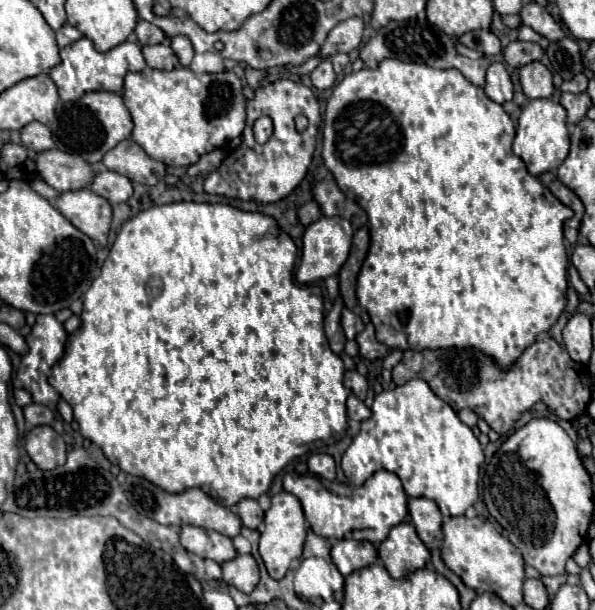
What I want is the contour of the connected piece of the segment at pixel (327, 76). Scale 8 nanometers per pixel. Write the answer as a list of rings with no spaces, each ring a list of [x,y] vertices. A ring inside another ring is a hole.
[[[330,59],[320,61],[320,65],[312,71],[310,79],[312,79],[312,83],[314,83],[316,89],[328,89],[328,87],[332,87],[334,81],[336,81],[336,73],[334,73],[332,61]]]

